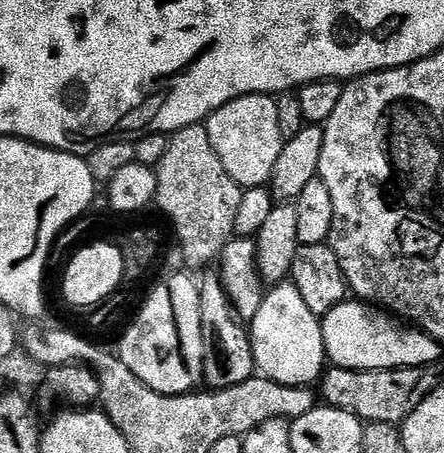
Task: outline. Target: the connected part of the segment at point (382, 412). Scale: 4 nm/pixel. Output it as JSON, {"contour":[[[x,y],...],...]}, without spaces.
{"contour":[[[330,368],[321,379],[320,392],[322,400],[330,407],[347,411],[351,415],[360,417],[362,422],[387,423],[388,425],[400,426],[412,411],[422,396],[420,369],[376,369],[375,371],[363,371],[360,373],[357,369],[338,369]]]}

